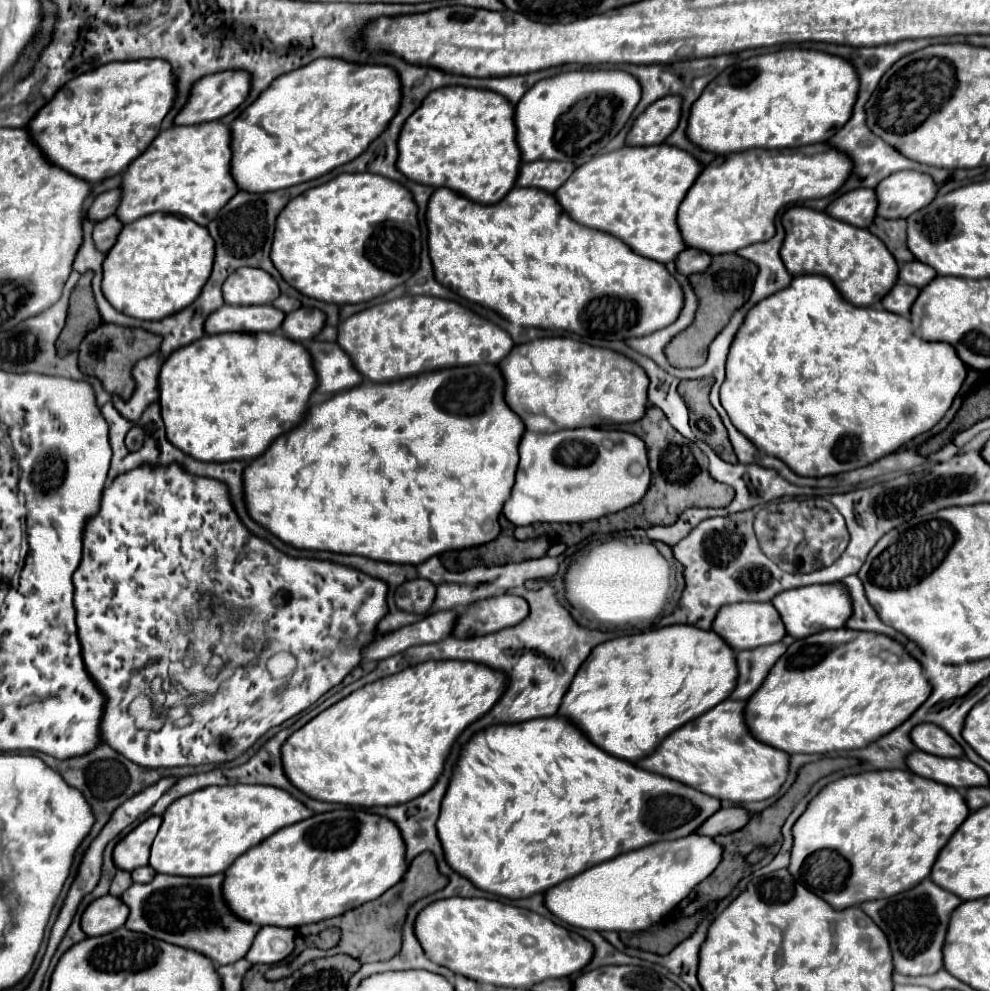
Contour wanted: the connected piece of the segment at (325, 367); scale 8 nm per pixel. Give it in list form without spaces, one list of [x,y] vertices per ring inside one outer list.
[[[310,342],[308,350],[314,358],[318,374],[316,392],[342,392],[362,382],[362,374],[354,368],[350,356],[338,342]]]

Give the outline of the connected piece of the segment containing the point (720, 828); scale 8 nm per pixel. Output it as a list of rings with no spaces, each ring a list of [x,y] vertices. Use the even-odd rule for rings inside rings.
[[[732,806],[732,808],[722,808],[718,810],[718,814],[710,816],[700,828],[700,834],[706,836],[720,836],[720,834],[730,834],[736,832],[740,828],[744,828],[750,822],[752,812],[748,812],[742,806]]]

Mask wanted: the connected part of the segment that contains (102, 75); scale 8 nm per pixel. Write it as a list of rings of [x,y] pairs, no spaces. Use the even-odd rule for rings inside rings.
[[[108,62],[72,78],[30,120],[30,134],[58,168],[94,184],[124,172],[158,136],[164,116],[176,100],[176,78],[168,62]]]

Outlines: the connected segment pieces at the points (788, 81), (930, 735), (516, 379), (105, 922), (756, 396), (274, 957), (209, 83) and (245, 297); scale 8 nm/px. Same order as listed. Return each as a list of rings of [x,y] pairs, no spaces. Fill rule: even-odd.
[[[792,46],[770,54],[758,54],[726,68],[694,102],[688,118],[688,138],[702,150],[716,154],[742,152],[748,148],[798,148],[830,140],[848,120],[858,98],[856,68],[834,54]]]
[[[930,724],[916,726],[910,736],[912,736],[914,744],[928,754],[946,756],[946,758],[962,758],[964,756],[962,746],[950,734],[946,734],[946,730],[942,730],[940,726],[930,726]]]
[[[540,338],[514,346],[512,352],[500,362],[500,368],[506,378],[506,402],[524,420],[526,430],[530,432],[556,432],[564,428],[636,422],[646,414],[648,408],[650,380],[642,366],[620,352],[590,346],[574,338]]]
[[[102,896],[94,900],[82,914],[82,930],[88,936],[102,936],[124,926],[128,918],[128,906],[116,896]]]
[[[794,276],[788,288],[764,298],[748,312],[746,322],[742,324],[742,330],[738,330],[738,334],[732,342],[730,354],[728,354],[726,380],[720,390],[720,400],[722,400],[722,406],[726,408],[732,424],[746,438],[750,438],[750,442],[754,442],[754,446],[780,458],[796,474],[820,478],[820,476],[842,474],[842,472],[850,472],[850,470],[868,466],[868,464],[880,460],[882,456],[896,452],[900,446],[904,446],[918,434],[928,432],[932,426],[936,426],[944,418],[944,414],[952,406],[958,390],[962,388],[962,382],[966,380],[966,372],[968,372],[966,364],[958,358],[956,350],[950,344],[920,340],[910,330],[910,320],[906,316],[888,312],[884,308],[880,308],[880,310],[878,308],[860,308],[860,306],[850,304],[842,298],[842,294],[832,286],[832,280],[826,276]]]
[[[264,926],[254,938],[250,954],[246,954],[246,960],[252,964],[282,964],[292,956],[296,948],[296,936],[296,928]]]
[[[226,70],[222,74],[212,74],[210,78],[200,78],[194,84],[194,90],[190,94],[190,102],[182,108],[182,112],[176,116],[174,124],[200,124],[210,120],[220,120],[232,110],[236,110],[250,94],[250,82],[252,76],[246,70]]]
[[[238,268],[226,278],[222,292],[226,304],[272,304],[280,286],[262,268]]]

